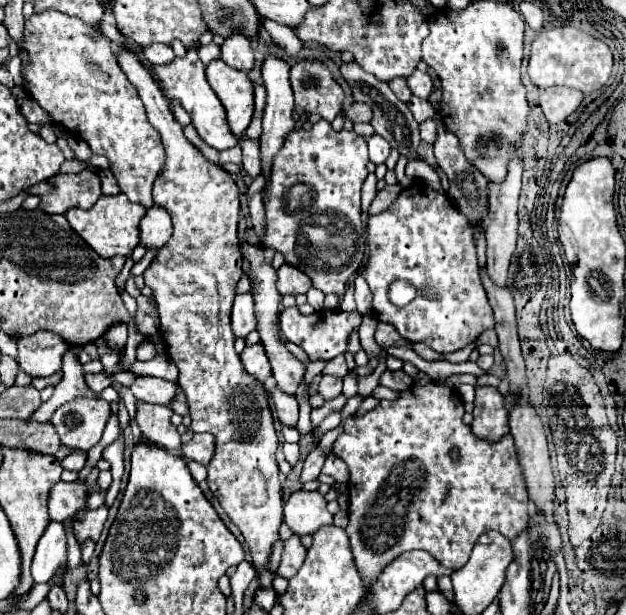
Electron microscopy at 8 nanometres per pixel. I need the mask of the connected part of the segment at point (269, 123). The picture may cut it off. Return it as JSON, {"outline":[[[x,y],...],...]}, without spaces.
{"outline":[[[268,54],[264,58],[264,64],[262,64],[262,80],[264,80],[264,86],[268,90],[268,102],[266,102],[266,108],[264,108],[264,118],[262,118],[262,136],[260,136],[260,150],[262,150],[262,174],[266,178],[266,186],[262,190],[262,202],[266,204],[266,190],[268,190],[268,180],[270,180],[270,166],[274,162],[274,154],[278,154],[280,146],[284,144],[288,132],[292,132],[296,128],[296,122],[292,118],[292,110],[294,110],[294,96],[292,96],[292,90],[290,90],[290,66],[286,60],[274,56],[274,54]]]}

